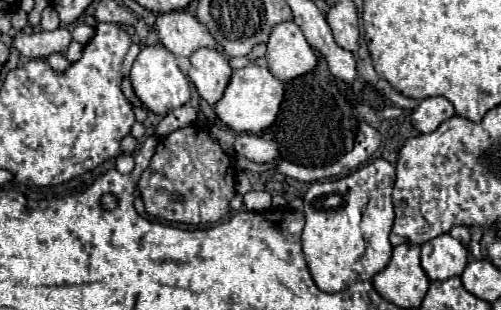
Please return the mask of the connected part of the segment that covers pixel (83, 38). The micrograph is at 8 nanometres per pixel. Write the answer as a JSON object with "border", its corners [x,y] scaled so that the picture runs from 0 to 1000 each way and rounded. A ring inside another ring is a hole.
{"border":[[[160,74],[160,81],[152,81],[148,87],[148,100],[144,100],[144,126],[148,132],[156,132],[156,139],[164,139],[164,145],[172,145],[172,132],[180,132],[180,119],[188,113],[188,94],[184,87],[176,87],[172,74]]]}

